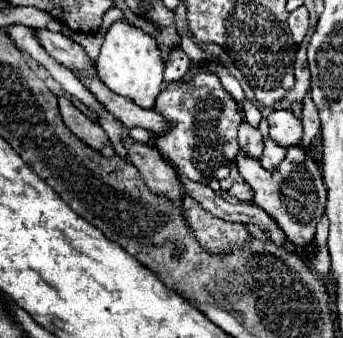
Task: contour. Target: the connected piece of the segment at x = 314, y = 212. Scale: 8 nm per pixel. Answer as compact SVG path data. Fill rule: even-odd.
M296 145L288 149L284 161L272 173L254 175L254 159L246 151L238 151L236 167L242 179L254 189L254 203L262 207L278 223L284 235L298 247L312 245L316 235L316 225L326 205L326 187L314 159Z

